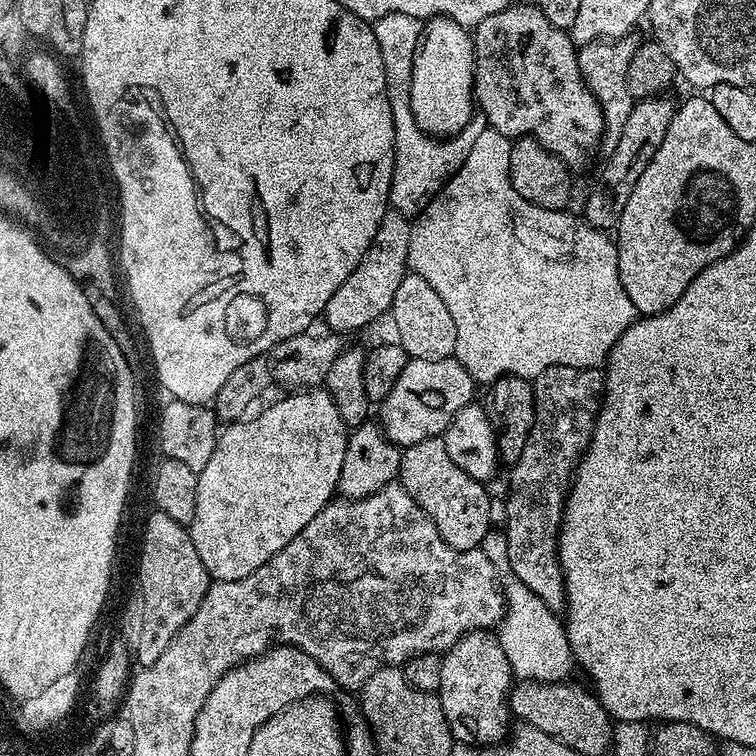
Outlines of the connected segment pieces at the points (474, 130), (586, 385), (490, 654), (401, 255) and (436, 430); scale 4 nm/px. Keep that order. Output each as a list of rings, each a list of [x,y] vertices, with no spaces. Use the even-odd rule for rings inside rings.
[[[408,56],[408,68],[400,68],[400,84],[396,84],[392,76],[386,76],[391,116],[394,118],[395,128],[395,164],[388,200],[393,211],[400,212],[409,218],[418,216],[430,200],[440,192],[445,181],[457,172],[470,154],[473,140],[488,127],[487,118],[478,110],[473,113],[472,120],[453,138],[440,139],[424,133],[414,122],[413,111],[410,110],[409,87],[412,84],[412,74],[413,58]]]
[[[570,368],[567,369],[566,376],[568,376],[568,381],[566,381],[557,392],[548,392],[545,396],[542,396],[542,394],[536,396],[536,417],[534,418],[532,429],[526,438],[526,446],[522,450],[518,462],[511,465],[510,472],[512,472],[512,477],[508,480],[508,528],[506,527],[506,535],[508,538],[508,565],[510,572],[512,572],[511,575],[515,577],[515,579],[521,580],[526,586],[530,586],[530,590],[534,590],[534,594],[538,594],[538,598],[540,598],[548,608],[553,610],[563,609],[566,604],[564,599],[564,572],[560,569],[560,554],[558,551],[560,522],[564,518],[564,501],[572,483],[576,465],[580,463],[584,455],[584,449],[588,447],[591,430],[596,424],[598,405],[602,400],[601,393],[603,393],[604,390],[603,375],[601,375],[596,368]]]
[[[480,629],[461,636],[460,640],[441,657],[439,663],[440,700],[464,700],[464,708],[448,708],[446,718],[450,716],[468,716],[472,724],[472,736],[492,736],[496,728],[488,728],[488,724],[480,724],[480,720],[496,720],[500,716],[500,696],[508,697],[514,683],[512,667],[509,666],[505,651],[499,637],[489,629]],[[456,692],[456,696],[452,696]]]
[[[381,222],[378,234],[370,242],[366,254],[362,254],[362,262],[354,266],[350,278],[334,290],[330,302],[324,308],[323,323],[328,323],[333,333],[356,332],[367,324],[372,324],[380,315],[387,313],[394,302],[394,294],[402,282],[402,278],[409,271],[408,247],[410,246],[410,222],[402,224],[386,224]]]
[[[452,356],[441,360],[409,359],[394,386],[390,386],[386,398],[379,401],[378,423],[386,438],[401,449],[423,440],[435,440],[443,437],[454,414],[473,399],[472,388],[474,381],[471,374]]]

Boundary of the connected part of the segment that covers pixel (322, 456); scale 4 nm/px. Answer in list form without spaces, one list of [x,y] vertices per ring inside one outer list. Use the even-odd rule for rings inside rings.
[[[300,390],[299,399],[295,399],[291,394],[280,398],[279,407],[269,403],[253,415],[249,424],[232,428],[230,432],[221,431],[217,435],[216,445],[212,447],[212,453],[208,455],[206,466],[196,477],[198,490],[196,491],[194,518],[190,525],[194,550],[198,550],[198,558],[202,558],[202,566],[206,566],[208,575],[213,581],[234,582],[238,578],[246,578],[246,574],[254,574],[254,570],[258,570],[258,566],[262,566],[267,560],[274,558],[274,554],[278,554],[278,550],[282,550],[301,532],[306,526],[306,522],[313,520],[330,503],[337,491],[336,483],[342,470],[342,458],[346,458],[348,434],[349,429],[344,423],[342,414],[338,412],[338,406],[330,393],[326,390]]]

